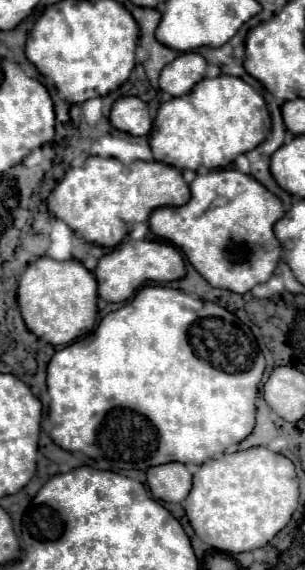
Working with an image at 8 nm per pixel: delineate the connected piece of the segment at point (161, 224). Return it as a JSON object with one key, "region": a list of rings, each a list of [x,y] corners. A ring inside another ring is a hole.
{"region":[[[217,169],[217,171],[199,173],[197,179],[189,185],[189,189],[191,189],[191,199],[187,201],[187,205],[163,207],[151,213],[149,217],[151,233],[179,247],[189,259],[189,263],[217,289],[229,289],[233,293],[247,293],[255,285],[265,283],[273,275],[281,257],[281,243],[273,231],[275,221],[283,217],[283,203],[279,201],[279,197],[275,197],[257,179],[237,169]],[[217,197],[229,197],[229,203],[223,207],[209,207],[209,203],[215,201]]]}

